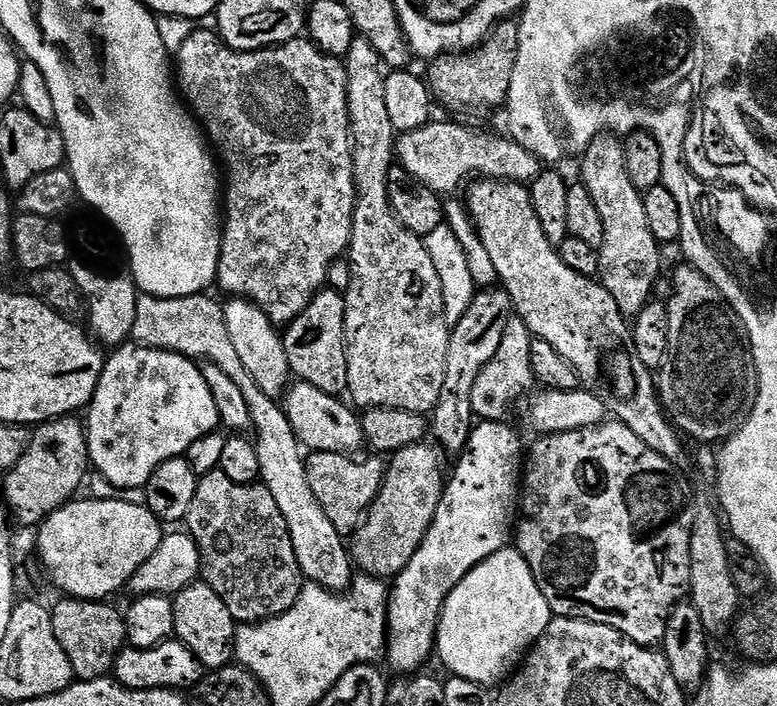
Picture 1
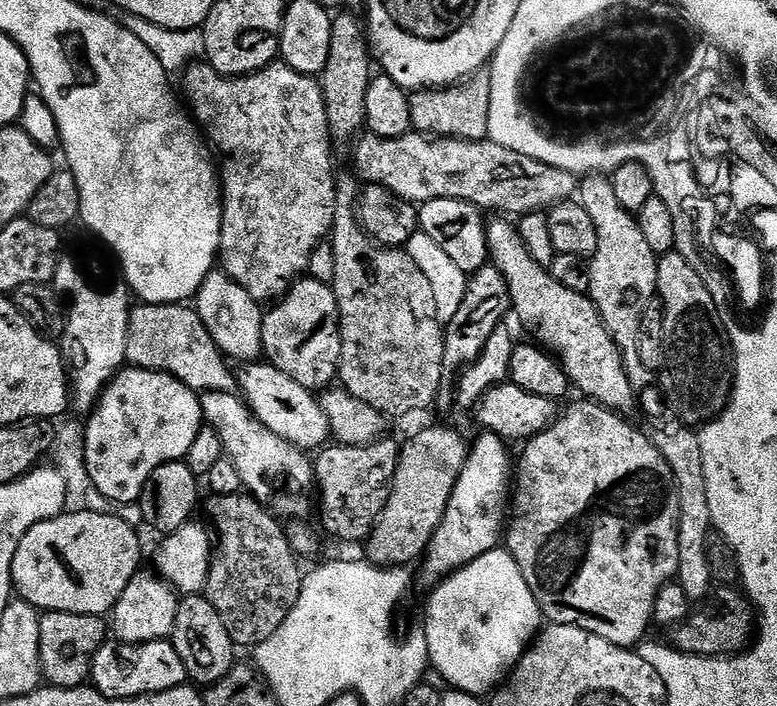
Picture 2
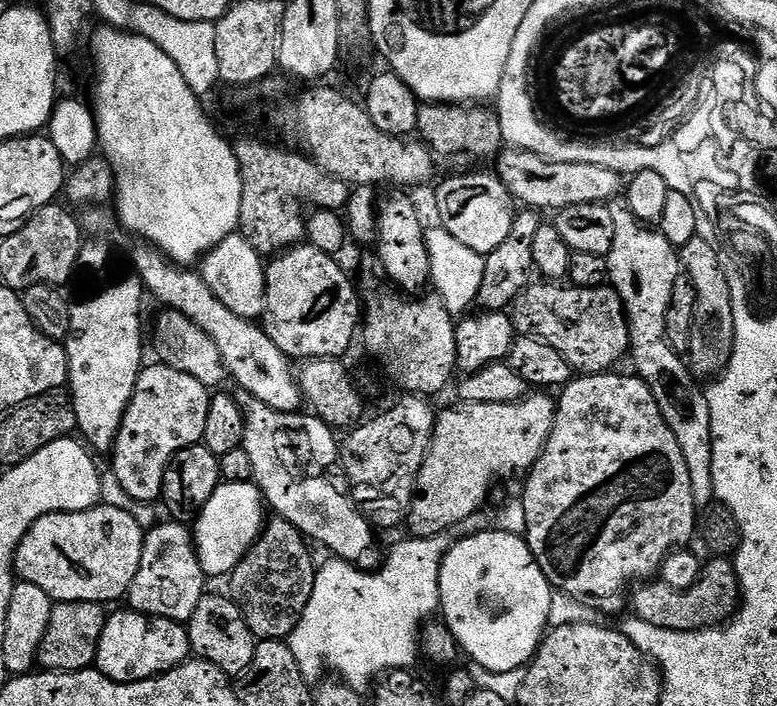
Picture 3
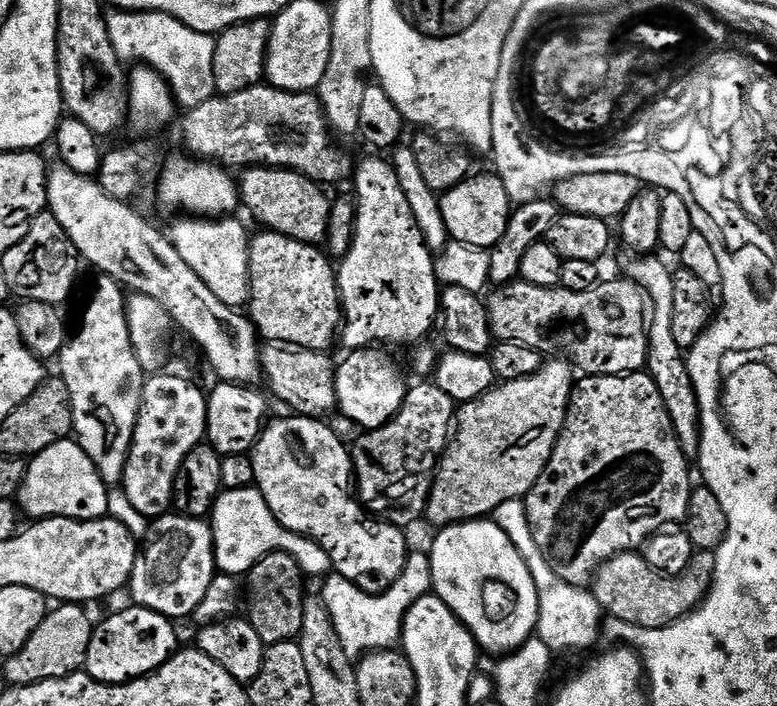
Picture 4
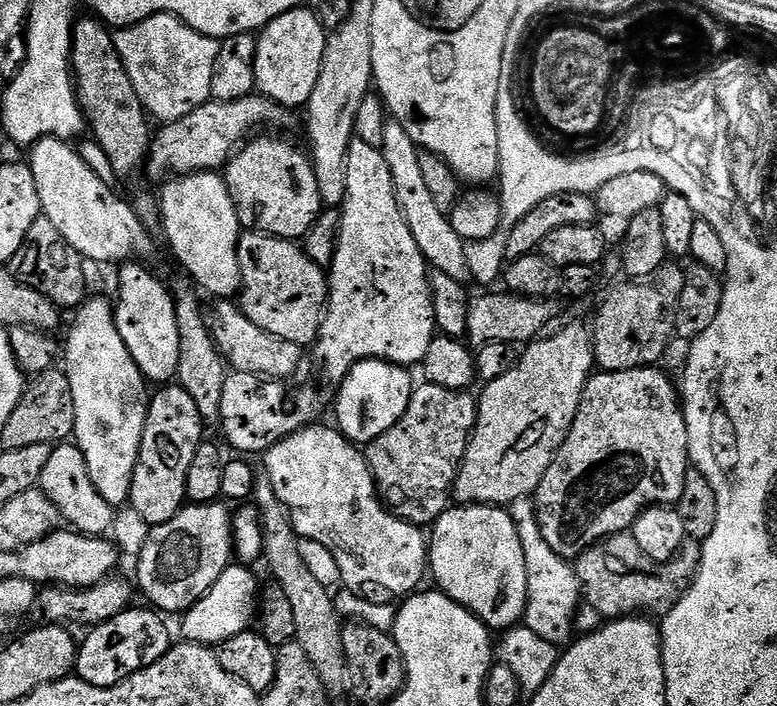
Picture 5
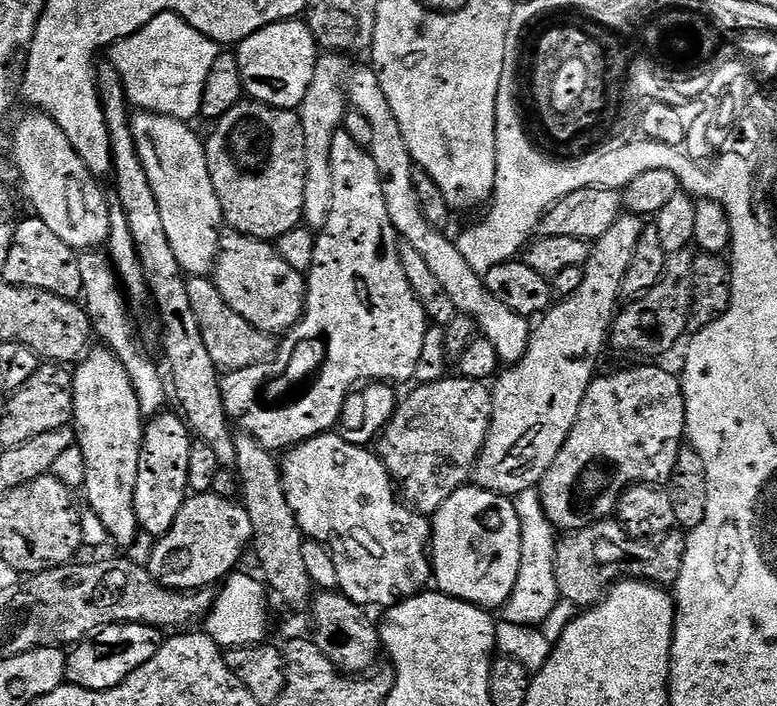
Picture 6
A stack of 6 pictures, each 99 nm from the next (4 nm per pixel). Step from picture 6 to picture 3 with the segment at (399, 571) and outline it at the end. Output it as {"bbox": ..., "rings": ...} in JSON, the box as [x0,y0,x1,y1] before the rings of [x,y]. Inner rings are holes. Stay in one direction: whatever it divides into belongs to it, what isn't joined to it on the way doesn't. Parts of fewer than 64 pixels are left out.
{"bbox":[234,387,374,565],"rings":[[[237,387],[234,392],[236,405],[244,411],[244,440],[242,447],[250,456],[253,467],[252,480],[260,488],[265,505],[272,508],[277,517],[285,519],[297,528],[309,541],[317,540],[324,548],[329,548],[331,555],[337,560],[347,560],[348,563],[359,565],[372,552],[372,532],[374,528],[367,517],[353,504],[347,495],[344,496],[324,476],[308,476],[304,464],[313,460],[316,464],[332,464],[338,460],[338,440],[335,440],[333,429],[325,424],[319,416],[299,412],[279,412],[271,409],[252,397],[245,389]]]}

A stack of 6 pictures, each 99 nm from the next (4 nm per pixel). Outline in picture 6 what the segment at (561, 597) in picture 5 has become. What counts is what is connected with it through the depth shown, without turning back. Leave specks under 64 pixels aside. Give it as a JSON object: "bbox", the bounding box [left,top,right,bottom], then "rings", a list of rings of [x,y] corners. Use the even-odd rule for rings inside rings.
{"bbox":[502,488,561,627],"rings":[[[531,488],[520,492],[514,498],[513,504],[518,510],[524,551],[522,561],[519,562],[519,576],[510,598],[502,609],[502,618],[503,621],[516,625],[539,627],[553,614],[561,601],[557,576],[554,574],[558,536],[552,523],[545,516],[539,489]]]}

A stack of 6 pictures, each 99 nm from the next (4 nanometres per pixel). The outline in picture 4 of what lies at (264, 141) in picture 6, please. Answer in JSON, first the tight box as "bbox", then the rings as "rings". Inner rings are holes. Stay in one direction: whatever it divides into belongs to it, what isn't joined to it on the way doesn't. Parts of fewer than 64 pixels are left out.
{"bbox":[238,166,331,245],"rings":[[[253,166],[238,180],[238,196],[252,211],[256,220],[264,223],[265,229],[280,232],[304,244],[319,245],[328,234],[328,215],[331,212],[329,198],[324,197],[325,189],[306,178],[300,172],[289,172],[286,168]]]}

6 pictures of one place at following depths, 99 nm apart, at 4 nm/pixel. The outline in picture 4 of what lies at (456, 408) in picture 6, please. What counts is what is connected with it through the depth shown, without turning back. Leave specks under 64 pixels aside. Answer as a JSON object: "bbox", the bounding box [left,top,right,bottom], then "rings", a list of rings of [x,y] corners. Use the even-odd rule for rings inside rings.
{"bbox":[350,382,456,528],"rings":[[[434,382],[418,383],[420,384],[411,385],[407,389],[406,398],[393,419],[377,429],[361,433],[360,441],[356,445],[353,443],[350,448],[359,499],[371,513],[399,528],[407,528],[427,511],[430,477],[438,464],[436,456],[447,448],[456,413],[455,401],[448,394],[443,394]]]}

